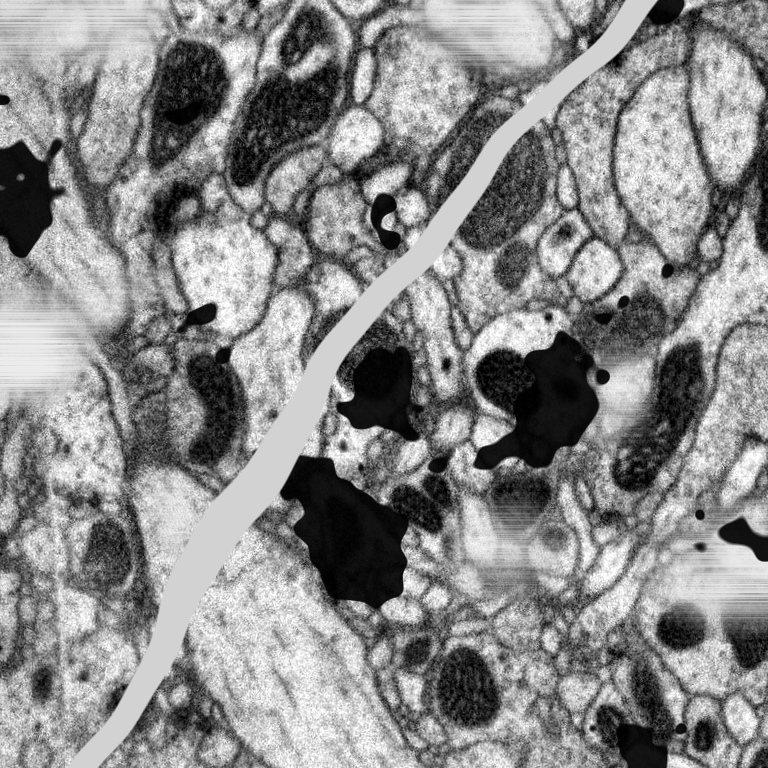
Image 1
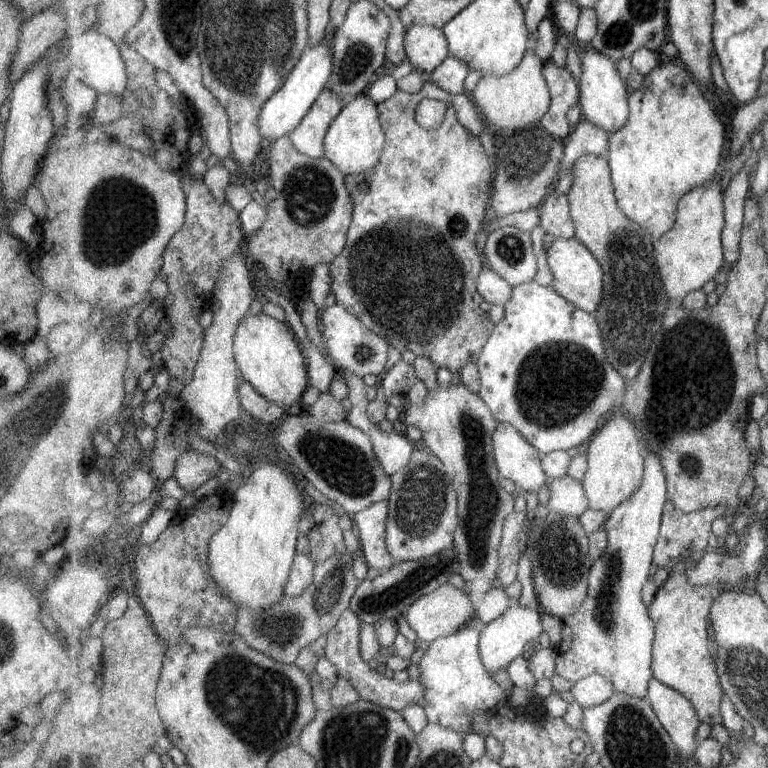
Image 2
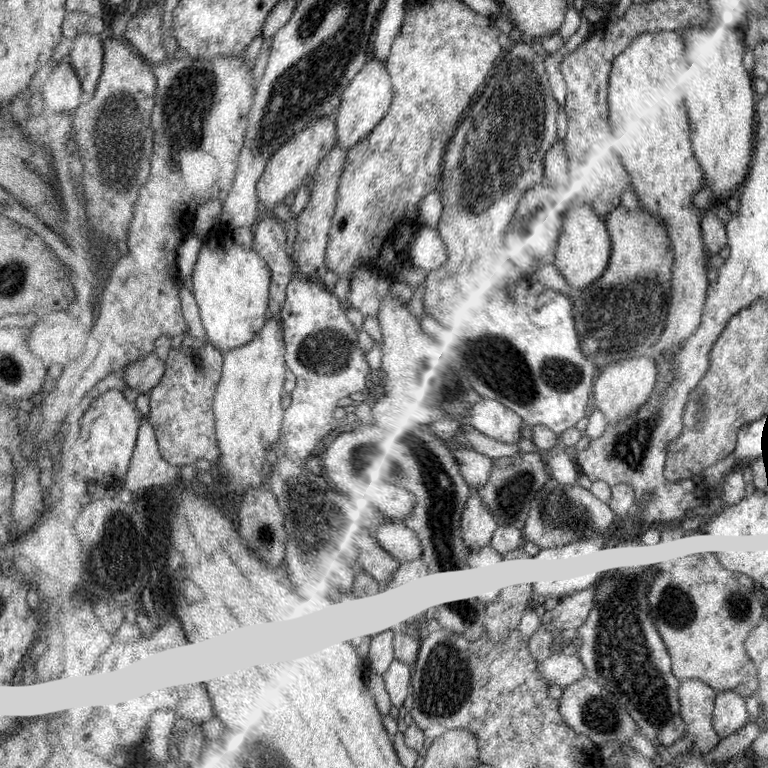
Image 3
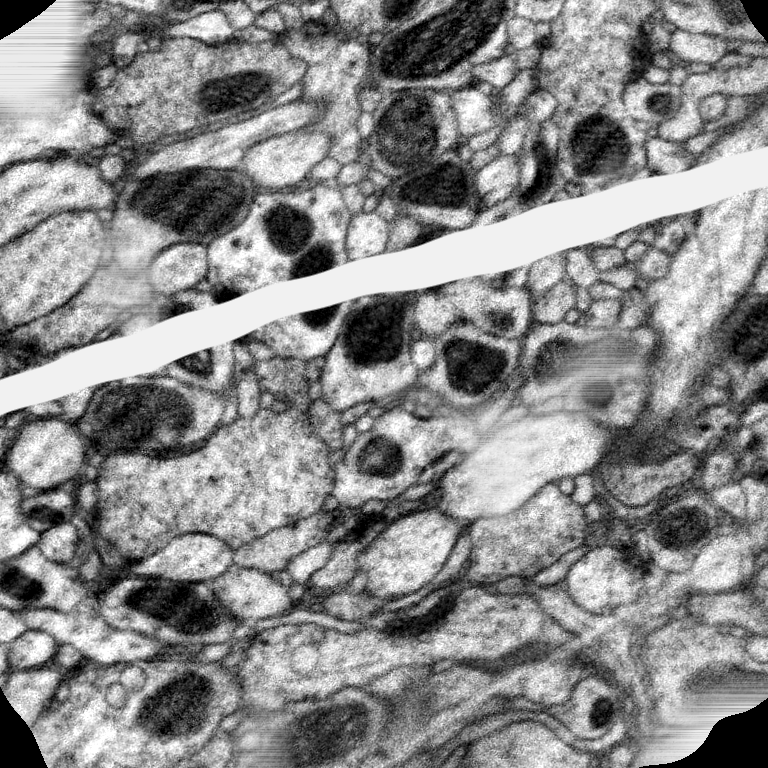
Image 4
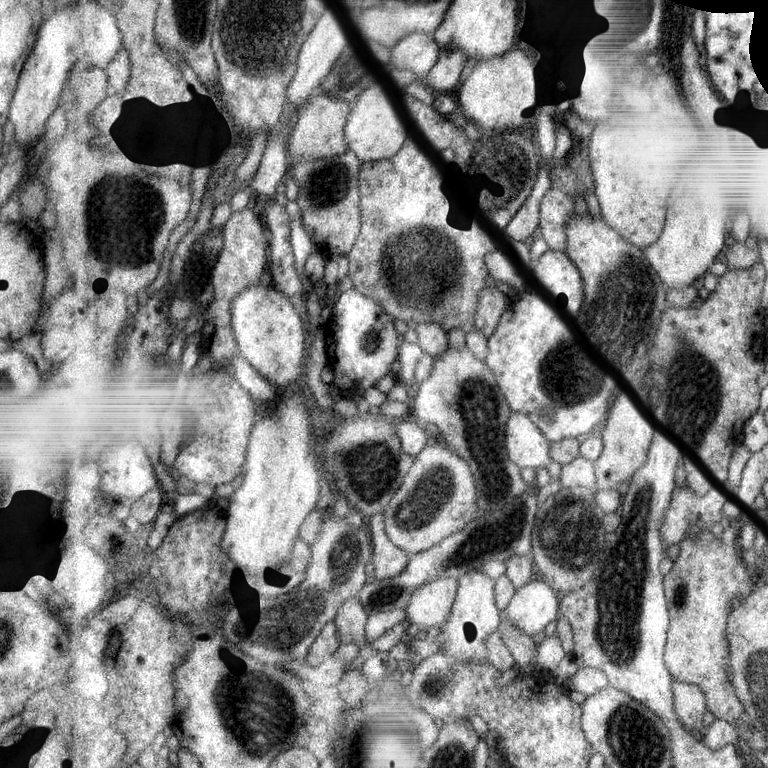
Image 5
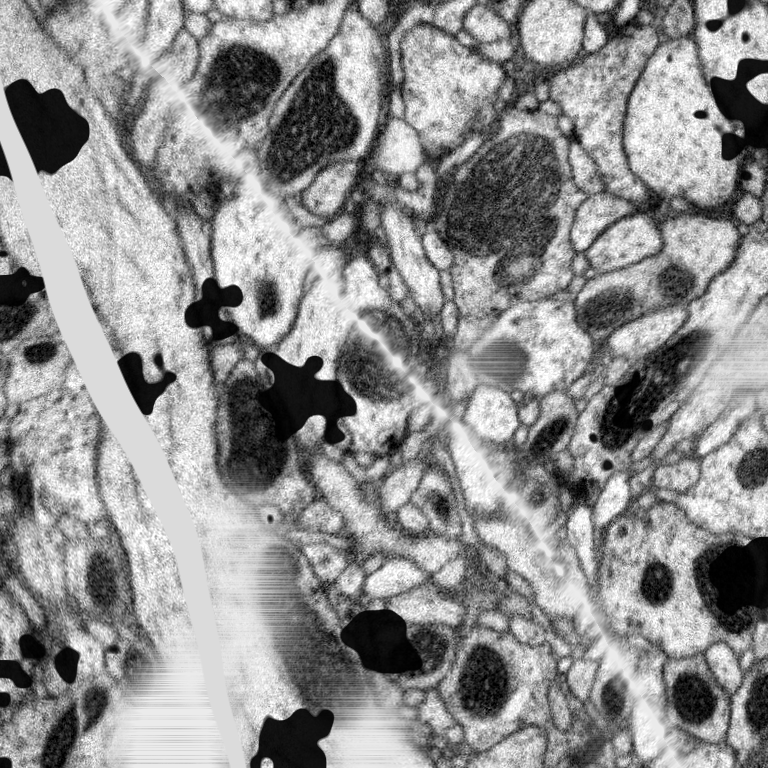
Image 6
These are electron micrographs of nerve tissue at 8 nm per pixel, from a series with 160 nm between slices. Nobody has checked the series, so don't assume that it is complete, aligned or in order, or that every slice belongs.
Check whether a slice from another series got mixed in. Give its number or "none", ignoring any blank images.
none

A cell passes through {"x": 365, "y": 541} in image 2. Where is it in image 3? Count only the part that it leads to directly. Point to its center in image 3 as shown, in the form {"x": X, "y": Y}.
{"x": 376, "y": 562}

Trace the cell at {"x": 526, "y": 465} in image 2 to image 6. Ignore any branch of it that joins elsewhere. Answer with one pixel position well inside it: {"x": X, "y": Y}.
{"x": 493, "y": 411}

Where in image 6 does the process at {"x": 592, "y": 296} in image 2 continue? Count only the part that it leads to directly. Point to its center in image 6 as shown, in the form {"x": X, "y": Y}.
{"x": 633, "y": 240}

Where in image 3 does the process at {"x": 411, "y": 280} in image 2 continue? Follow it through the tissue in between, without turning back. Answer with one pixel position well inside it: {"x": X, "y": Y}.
{"x": 445, "y": 53}

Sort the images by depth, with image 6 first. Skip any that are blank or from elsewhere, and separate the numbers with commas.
6, 1, 3, 4, 5, 2

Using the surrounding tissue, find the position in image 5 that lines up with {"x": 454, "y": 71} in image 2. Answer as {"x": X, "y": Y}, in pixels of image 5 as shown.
{"x": 437, "y": 85}

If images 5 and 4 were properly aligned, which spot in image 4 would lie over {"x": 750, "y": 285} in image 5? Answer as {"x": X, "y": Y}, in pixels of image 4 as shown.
{"x": 84, "y": 111}

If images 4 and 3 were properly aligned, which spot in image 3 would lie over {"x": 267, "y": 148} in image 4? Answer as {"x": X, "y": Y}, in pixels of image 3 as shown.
{"x": 637, "y": 406}

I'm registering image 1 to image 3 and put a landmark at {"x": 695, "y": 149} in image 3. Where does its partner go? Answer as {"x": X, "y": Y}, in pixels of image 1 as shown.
{"x": 699, "y": 185}

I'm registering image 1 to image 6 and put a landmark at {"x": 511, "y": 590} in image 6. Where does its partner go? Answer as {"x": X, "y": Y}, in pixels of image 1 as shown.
{"x": 499, "y": 606}

